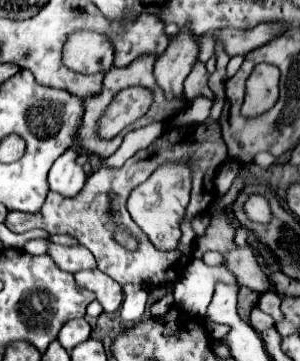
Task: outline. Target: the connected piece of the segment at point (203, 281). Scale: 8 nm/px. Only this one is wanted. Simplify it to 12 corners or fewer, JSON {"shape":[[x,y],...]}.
{"shape":[[192,260],[174,286],[176,308],[206,316],[214,284],[236,284],[220,266]]}

